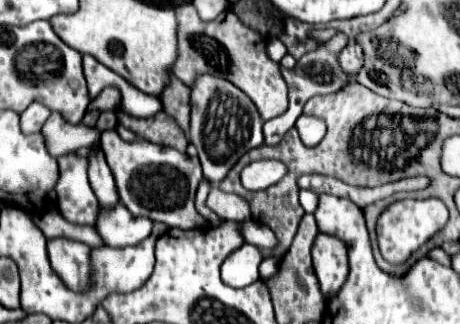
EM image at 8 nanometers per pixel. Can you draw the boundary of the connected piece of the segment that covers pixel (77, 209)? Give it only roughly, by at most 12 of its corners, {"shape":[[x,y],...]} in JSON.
{"shape":[[58,157],[56,185],[62,217],[80,225],[98,219],[88,183],[88,157]]}

